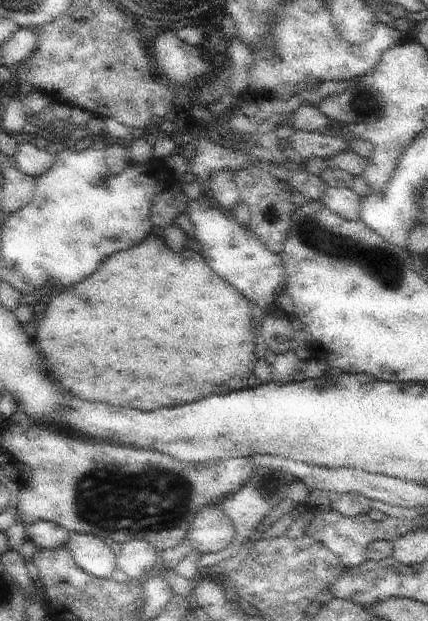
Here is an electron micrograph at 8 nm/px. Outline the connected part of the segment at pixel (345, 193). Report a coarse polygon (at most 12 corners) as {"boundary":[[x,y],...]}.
{"boundary":[[327,187],[329,210],[359,221],[362,198],[347,187]]}

